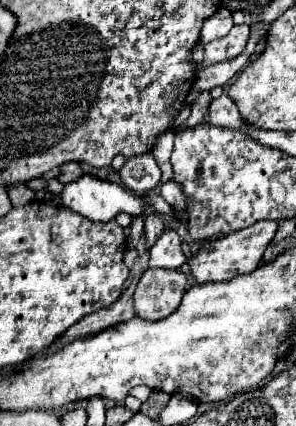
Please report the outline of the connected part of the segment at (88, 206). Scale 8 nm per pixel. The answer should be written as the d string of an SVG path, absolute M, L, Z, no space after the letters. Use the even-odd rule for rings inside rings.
M82 175L78 181L64 185L60 197L70 211L98 223L108 223L118 213L142 215L142 205L148 203L146 199L124 191L120 185L100 181L92 175Z

